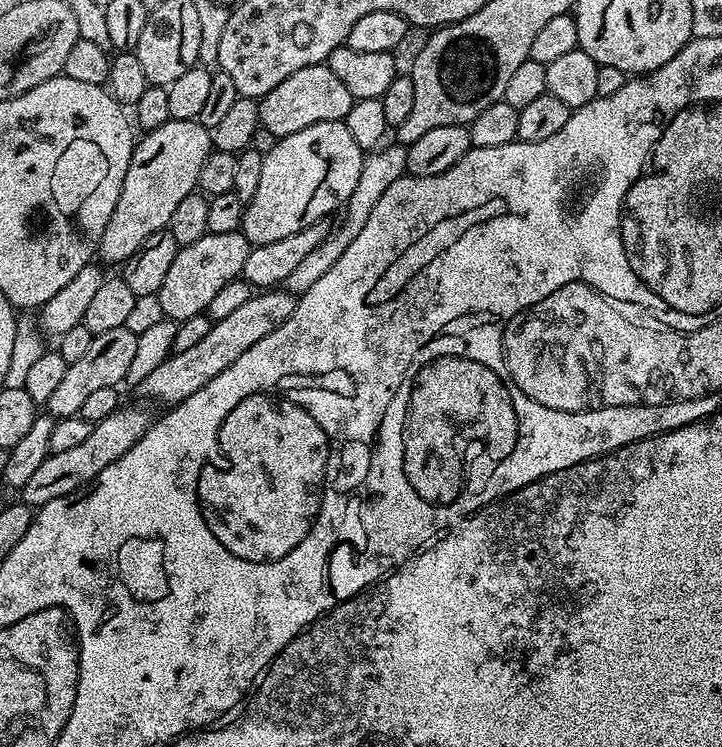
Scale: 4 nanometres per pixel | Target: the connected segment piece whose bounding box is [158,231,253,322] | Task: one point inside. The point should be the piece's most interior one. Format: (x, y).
(200, 269)

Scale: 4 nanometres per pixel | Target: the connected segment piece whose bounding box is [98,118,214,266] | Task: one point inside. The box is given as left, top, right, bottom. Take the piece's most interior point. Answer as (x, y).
(165, 166)

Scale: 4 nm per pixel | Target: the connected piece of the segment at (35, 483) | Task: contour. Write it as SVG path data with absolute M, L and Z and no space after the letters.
M127 406L116 408L114 414L92 425L90 435L79 446L74 446L71 450L53 452L44 459L42 466L38 466L38 470L34 470L34 475L24 483L23 503L39 506L46 502L54 502L54 498L69 496L70 493L81 491L85 486L91 485L96 476L102 474L102 470L106 470L106 466L122 458L122 454L126 454L130 446L140 441L149 423L150 415L148 416L144 408L127 408Z

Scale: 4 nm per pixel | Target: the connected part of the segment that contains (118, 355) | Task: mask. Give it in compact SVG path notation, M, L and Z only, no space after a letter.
M125 327L118 330L106 330L106 334L93 336L86 354L83 358L78 358L78 362L68 365L62 382L50 394L46 405L47 415L53 418L79 416L83 404L90 399L90 394L95 394L97 390L123 385L126 369L130 367L134 359L137 346L138 336Z

